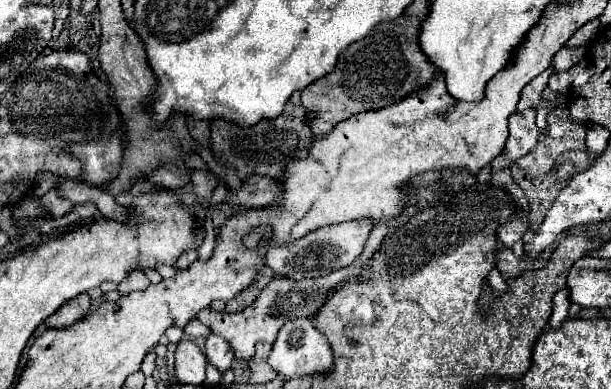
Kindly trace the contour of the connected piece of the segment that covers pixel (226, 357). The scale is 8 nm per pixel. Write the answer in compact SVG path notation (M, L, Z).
M211 334L205 342L205 354L207 354L207 360L219 370L219 372L225 372L227 368L231 368L233 364L233 348L229 342L225 342L225 338L217 336L217 334Z

